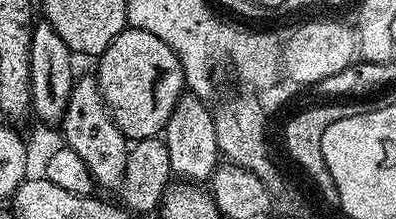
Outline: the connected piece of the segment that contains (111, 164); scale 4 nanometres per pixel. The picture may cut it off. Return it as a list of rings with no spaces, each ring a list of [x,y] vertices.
[[[80,76],[76,80],[69,95],[69,103],[65,107],[65,115],[61,122],[62,129],[63,137],[67,140],[64,141],[66,148],[77,151],[77,155],[81,155],[85,167],[89,167],[96,186],[100,190],[118,190],[122,186],[125,175],[129,141],[117,127],[115,120],[111,118],[111,112],[107,110],[107,104],[104,103],[99,90],[98,80],[94,76]]]

